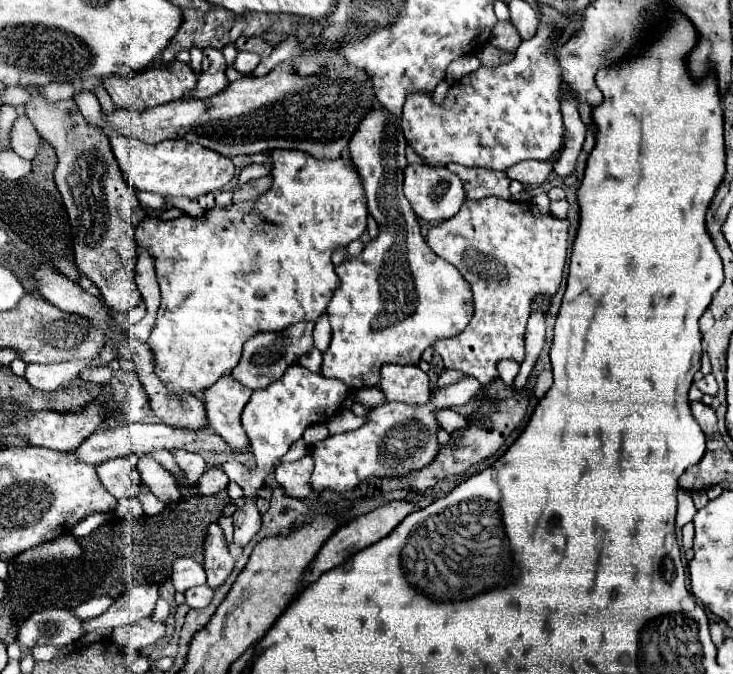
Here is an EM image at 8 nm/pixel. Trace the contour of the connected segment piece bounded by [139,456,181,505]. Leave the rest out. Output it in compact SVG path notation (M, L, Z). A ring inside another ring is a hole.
M143 456L139 460L139 472L149 490L165 505L179 501L181 494L177 490L177 480L157 460L153 460L151 456Z

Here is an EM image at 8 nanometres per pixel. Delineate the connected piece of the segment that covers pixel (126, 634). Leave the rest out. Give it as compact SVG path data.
M151 616L121 628L121 644L137 650L143 650L145 646L157 642L163 636L165 636L165 622L155 622Z

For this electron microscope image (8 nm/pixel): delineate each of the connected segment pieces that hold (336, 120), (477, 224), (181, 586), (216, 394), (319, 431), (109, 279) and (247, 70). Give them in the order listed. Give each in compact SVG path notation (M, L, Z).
M291 60L277 64L267 76L261 78L243 78L239 82L231 82L227 90L209 100L175 100L169 104L161 104L143 112L129 108L115 108L111 114L103 112L103 120L109 130L123 134L133 140L141 140L147 144L157 144L167 138L187 138L189 142L201 142L205 148L211 148L225 156L239 154L255 154L255 152L271 152L275 148L299 150L311 154L317 160L335 160L341 158L345 148L349 146L351 134L355 134L361 120L375 106L375 90L369 74L353 64L343 62L341 66L325 64L315 76L299 76L293 68Z
M499 198L467 200L451 220L445 220L429 230L427 234L429 248L437 256L445 258L455 268L459 268L463 278L471 284L475 296L475 314L469 326L455 338L435 342L435 350L441 354L445 368L459 370L467 376L477 378L483 386L487 386L499 376L497 374L499 360L515 360L517 364L525 360L525 332L531 306L537 298L545 298L547 302L551 302L551 298L559 290L569 246L567 238L569 238L567 218L559 220L555 216L541 214L533 202L511 202Z
M179 558L173 566L171 582L177 592L187 592L193 586L205 584L207 578L205 578L205 570L201 564L197 564L195 560L189 560L189 558Z
M223 376L203 394L209 428L219 434L233 450L251 452L249 438L241 426L241 410L253 392L245 386L239 386L239 382L235 382L231 376Z
M315 424L315 426L309 426L305 432L303 432L303 440L307 442L307 446L313 446L315 442L321 442L321 438L327 438L329 432L323 424Z
M33 96L25 104L25 110L37 132L57 152L59 164L55 184L69 214L73 254L79 272L95 282L103 300L115 308L115 312L131 310L141 302L141 292L135 282L135 228L147 218L147 212L141 208L135 188L127 186L127 180L111 154L111 144L105 130L91 126L73 100L47 102Z
M239 52L239 54L237 54L237 60L235 60L235 68L237 68L239 72L243 72L243 74L251 74L251 72L257 68L259 60L261 60L261 58L259 58L257 54Z

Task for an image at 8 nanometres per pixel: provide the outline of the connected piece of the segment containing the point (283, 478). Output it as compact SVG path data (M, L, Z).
M303 456L291 464L279 464L275 468L275 480L289 498L307 498L311 492L311 458Z

